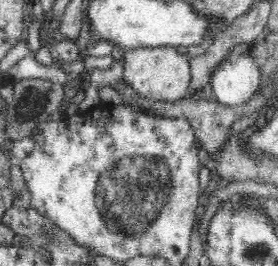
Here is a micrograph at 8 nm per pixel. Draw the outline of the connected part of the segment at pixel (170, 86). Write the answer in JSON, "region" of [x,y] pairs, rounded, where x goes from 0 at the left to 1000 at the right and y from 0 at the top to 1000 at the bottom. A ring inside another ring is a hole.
{"region":[[[583,173],[550,180],[446,184],[442,282],[435,301],[450,331],[478,335],[493,361],[547,372],[568,387],[622,387],[673,368],[673,327],[687,305],[680,222],[644,199],[629,177]]]}

